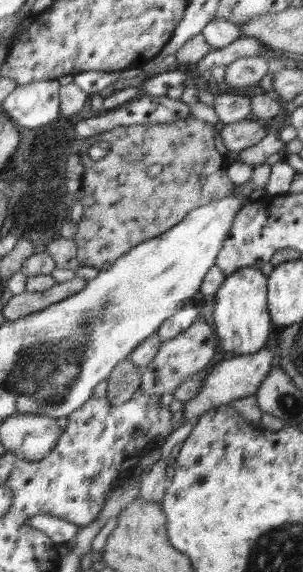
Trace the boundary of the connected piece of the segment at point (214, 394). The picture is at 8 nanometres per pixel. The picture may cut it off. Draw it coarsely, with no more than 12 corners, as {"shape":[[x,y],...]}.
{"shape":[[270,348],[216,365],[183,403],[188,423],[256,394],[272,372]]}

